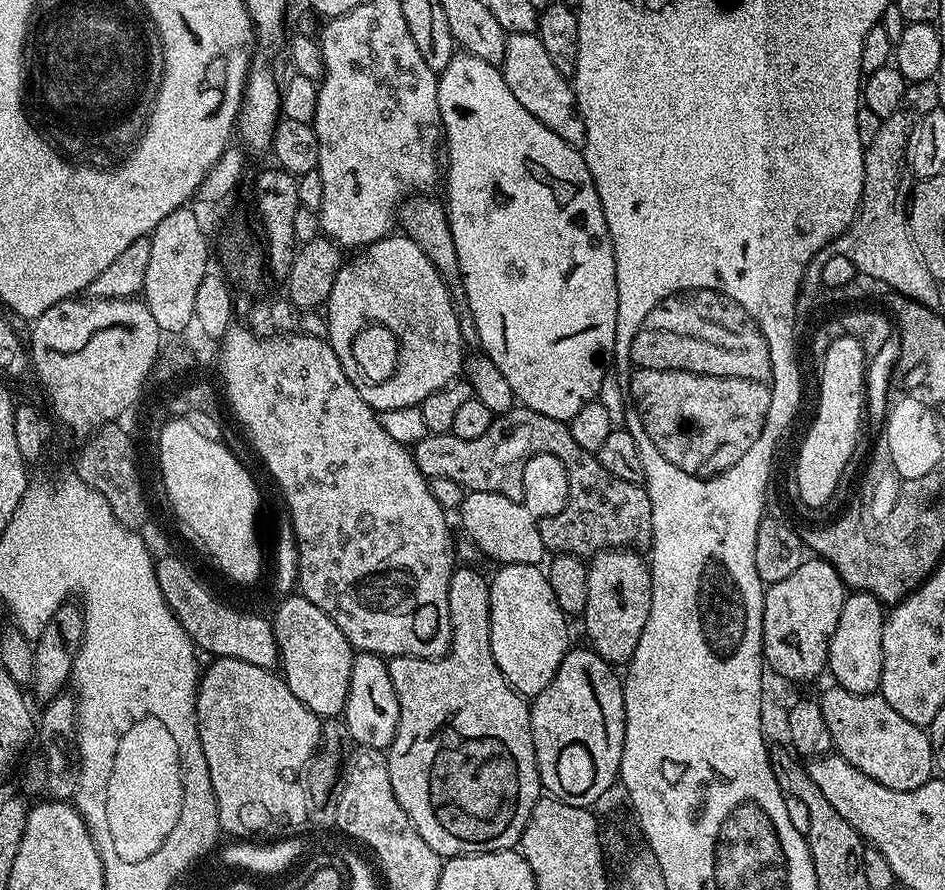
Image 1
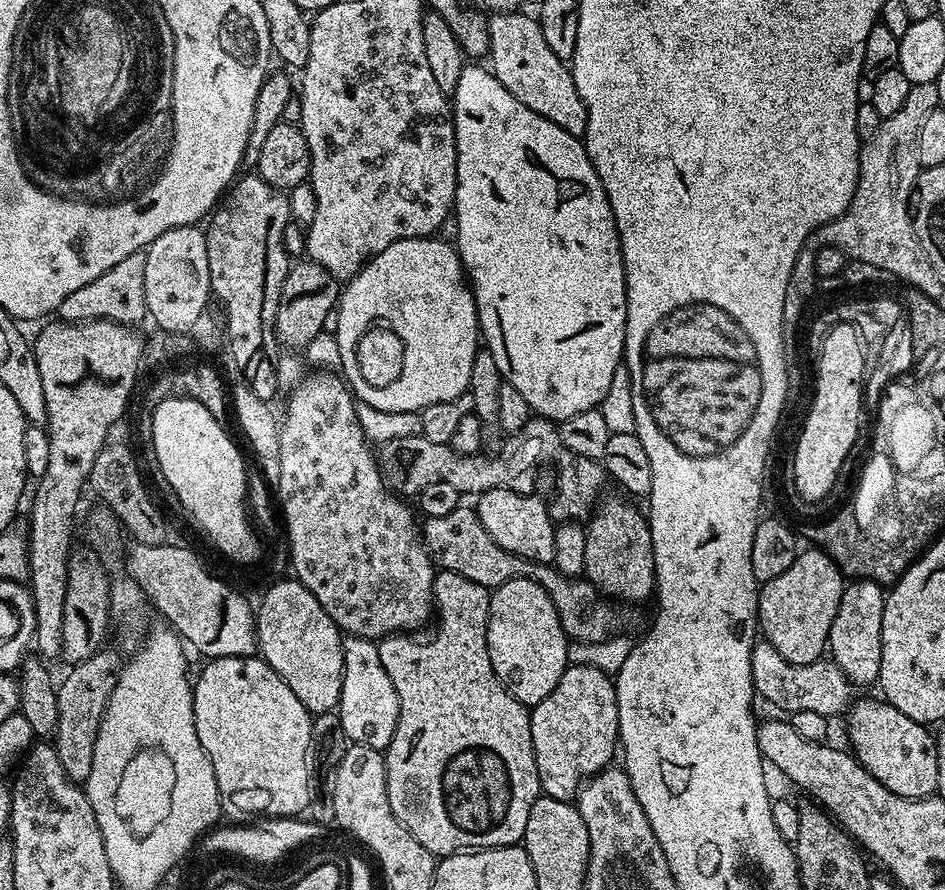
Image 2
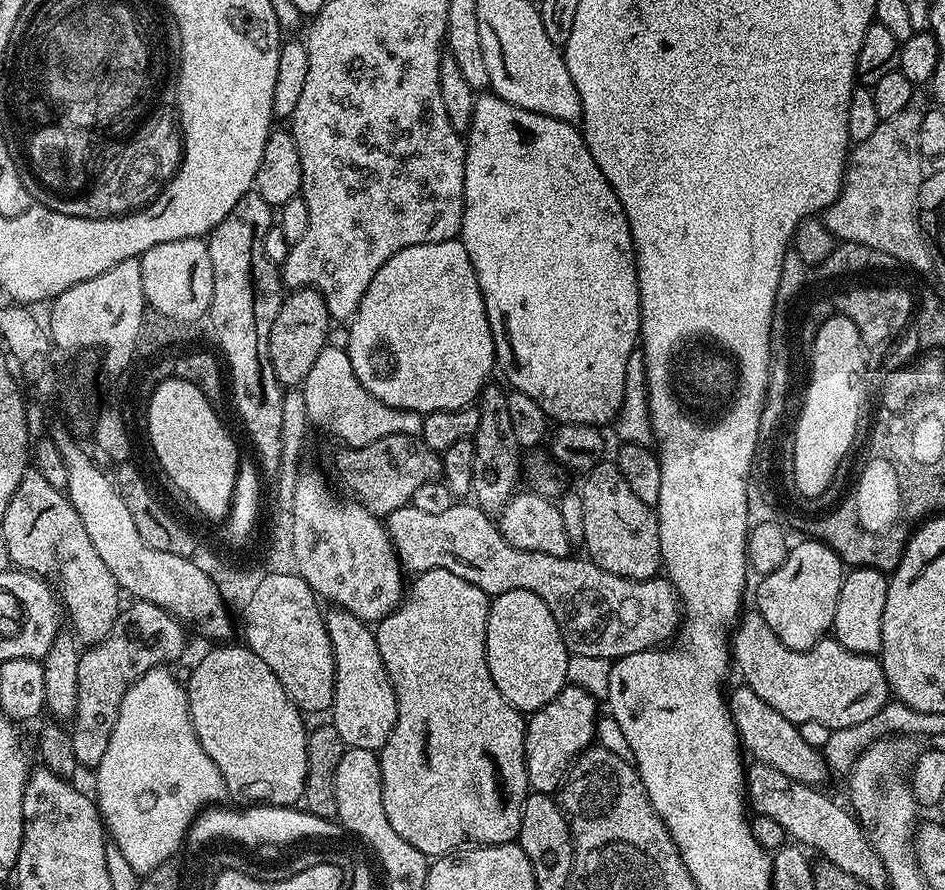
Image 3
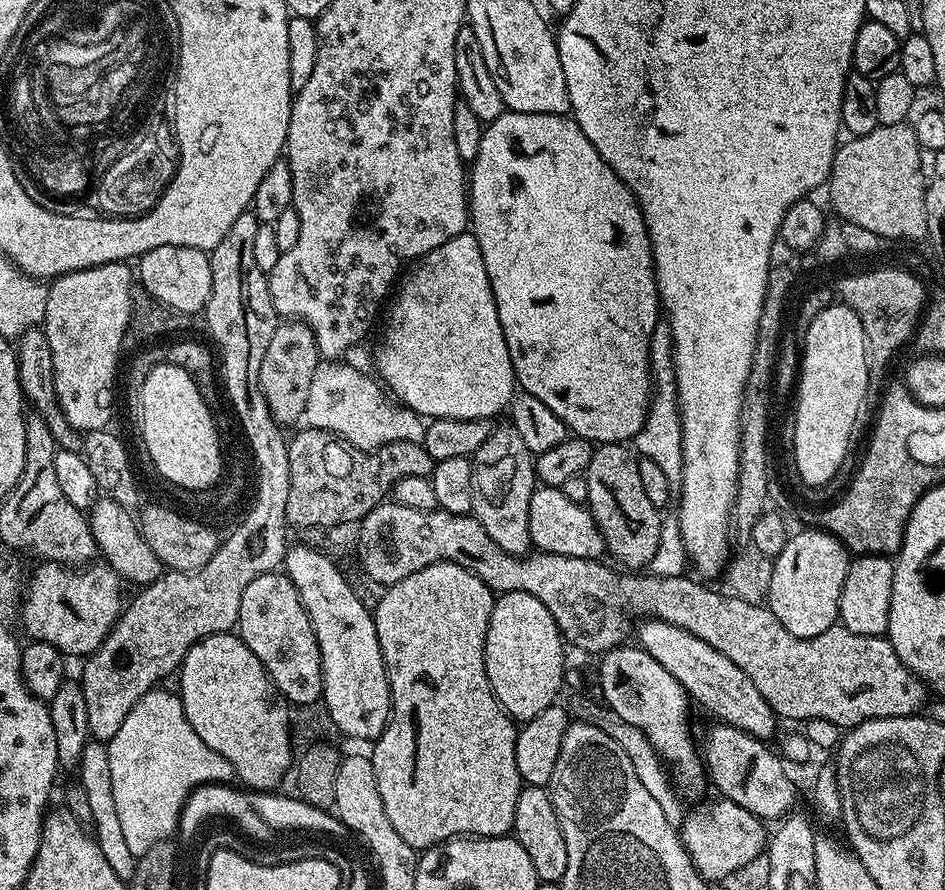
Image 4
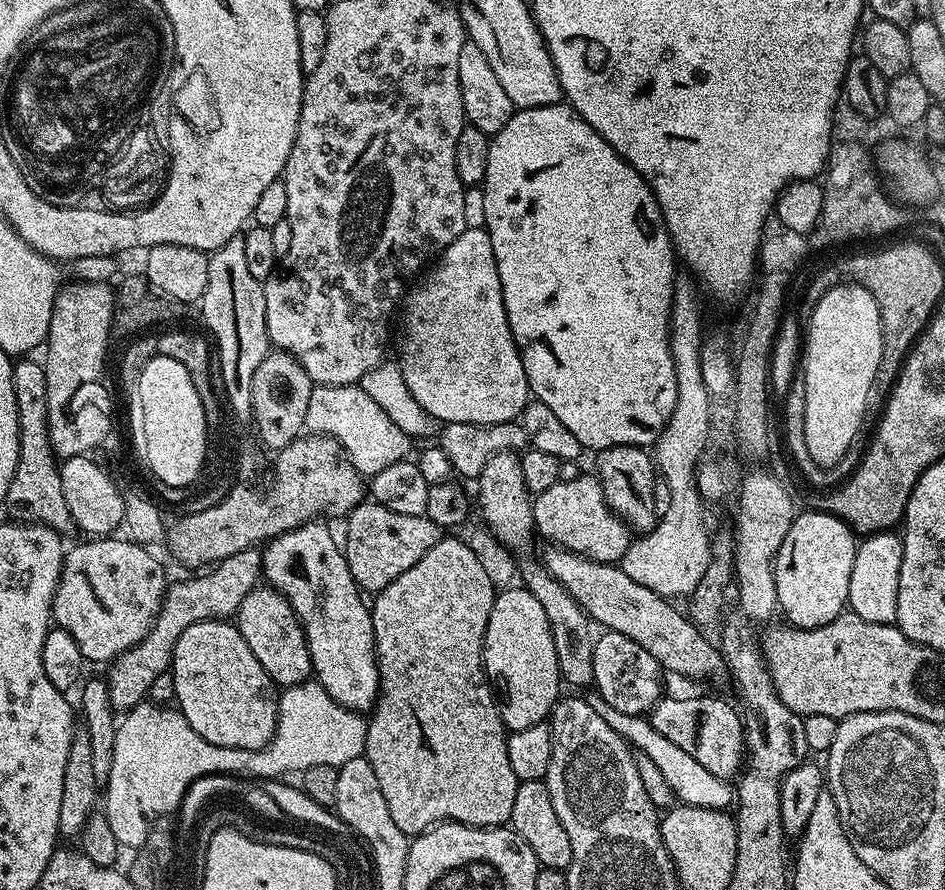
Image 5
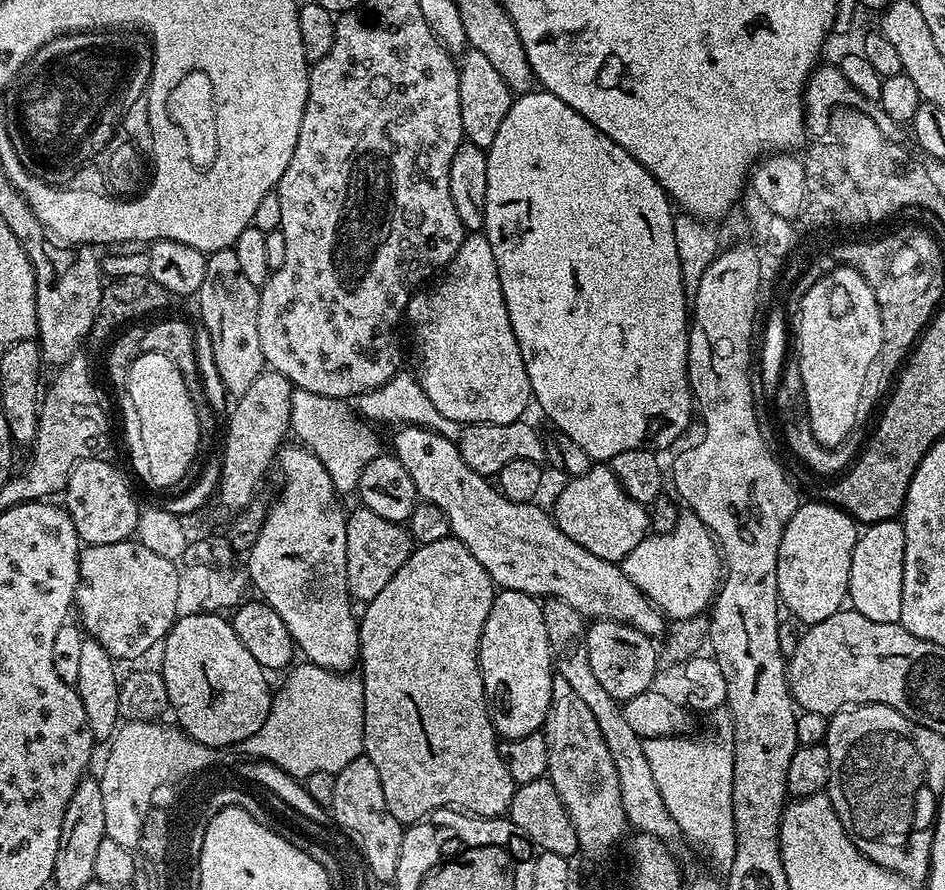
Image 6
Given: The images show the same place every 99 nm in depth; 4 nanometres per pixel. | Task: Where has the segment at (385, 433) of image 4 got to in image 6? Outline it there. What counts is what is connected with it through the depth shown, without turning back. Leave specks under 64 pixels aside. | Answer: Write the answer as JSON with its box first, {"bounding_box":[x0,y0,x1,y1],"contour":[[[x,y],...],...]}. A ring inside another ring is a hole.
{"bounding_box":[290,388,382,493],"contour":[[[301,388],[295,389],[290,402],[290,432],[297,436],[299,443],[326,466],[337,493],[355,493],[362,478],[362,472],[372,459],[382,452],[380,440],[371,423],[365,422],[350,407],[348,400],[330,398],[322,394],[307,392]]]}

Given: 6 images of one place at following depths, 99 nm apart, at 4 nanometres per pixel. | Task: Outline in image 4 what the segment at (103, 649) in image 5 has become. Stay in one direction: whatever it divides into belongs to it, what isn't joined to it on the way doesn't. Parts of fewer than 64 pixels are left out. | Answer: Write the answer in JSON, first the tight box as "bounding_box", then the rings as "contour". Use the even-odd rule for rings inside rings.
{"bounding_box":[18,562,126,657],"contour":[[[44,562],[39,566],[41,568],[33,574],[32,581],[29,584],[27,581],[23,589],[22,599],[18,605],[18,624],[24,627],[28,638],[50,642],[50,646],[63,652],[65,657],[91,656],[93,652],[100,649],[102,642],[110,634],[126,603],[125,597],[120,597],[120,584],[122,585],[120,573],[103,562],[93,563],[83,570],[73,570],[60,562]]]}

